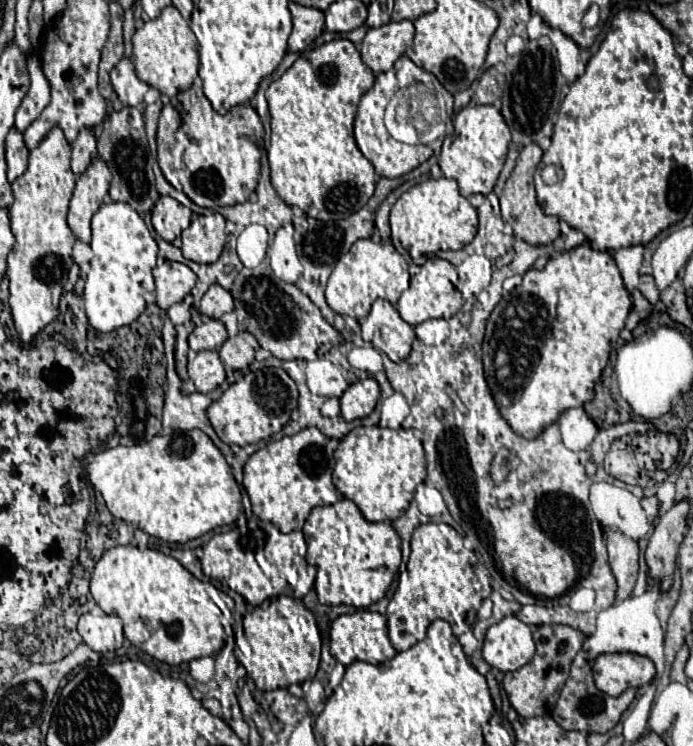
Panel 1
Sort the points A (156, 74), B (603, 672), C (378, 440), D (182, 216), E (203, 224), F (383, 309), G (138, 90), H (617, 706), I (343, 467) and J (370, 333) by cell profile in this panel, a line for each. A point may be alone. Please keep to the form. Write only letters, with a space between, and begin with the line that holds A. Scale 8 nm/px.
A
B
C I
D
E
F J
G
H

